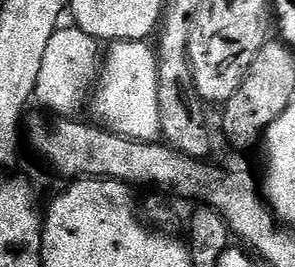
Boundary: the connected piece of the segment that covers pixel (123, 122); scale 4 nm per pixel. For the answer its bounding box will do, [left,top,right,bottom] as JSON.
[93,41,161,142]

